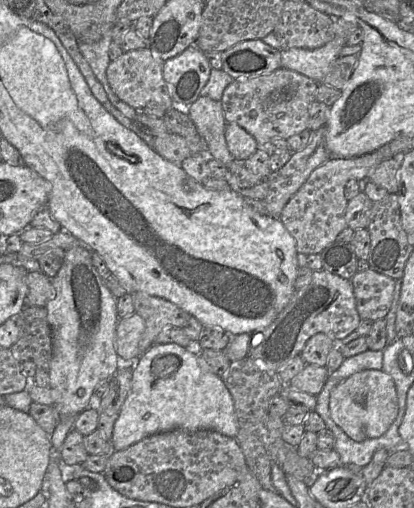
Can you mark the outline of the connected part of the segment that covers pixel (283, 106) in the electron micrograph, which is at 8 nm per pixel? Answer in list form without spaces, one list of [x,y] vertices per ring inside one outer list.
[[[285,68],[251,79],[234,80],[220,100],[225,121],[237,124],[252,135],[258,149],[274,137],[287,139],[308,127],[308,108],[315,100],[319,84],[321,82]]]

